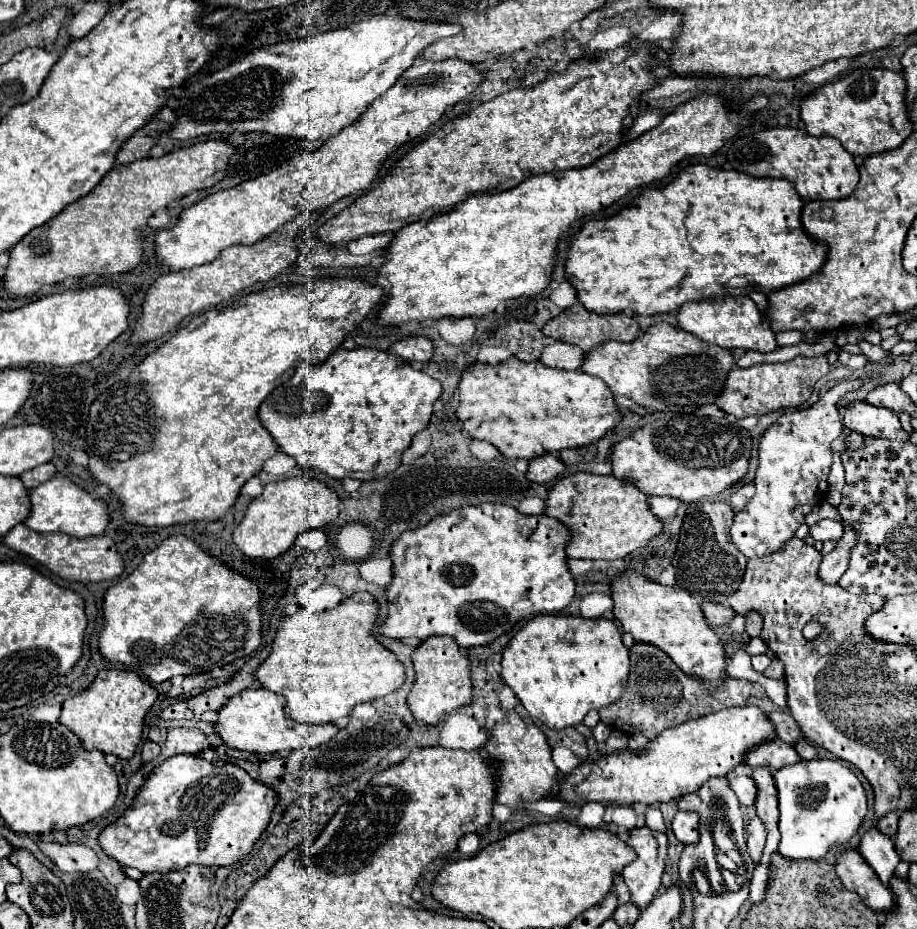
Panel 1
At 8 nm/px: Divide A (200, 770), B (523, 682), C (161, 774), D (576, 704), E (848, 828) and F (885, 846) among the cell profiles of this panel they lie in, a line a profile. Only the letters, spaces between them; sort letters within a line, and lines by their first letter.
A C
B D
E
F

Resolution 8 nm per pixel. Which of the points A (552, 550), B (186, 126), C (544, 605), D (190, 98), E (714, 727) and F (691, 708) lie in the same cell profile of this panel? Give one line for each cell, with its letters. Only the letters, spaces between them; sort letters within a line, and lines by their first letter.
A C
B D
E
F

